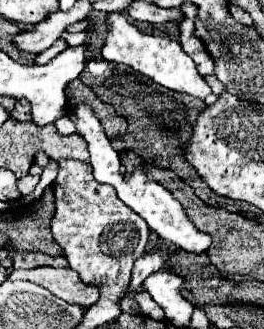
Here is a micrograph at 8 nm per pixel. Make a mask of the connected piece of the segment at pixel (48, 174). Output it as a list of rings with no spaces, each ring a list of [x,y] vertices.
[[[49,161],[49,165],[43,169],[43,175],[41,175],[41,181],[39,181],[39,185],[43,183],[43,189],[47,187],[47,185],[51,185],[53,181],[55,181],[55,177],[57,177],[57,161]]]

